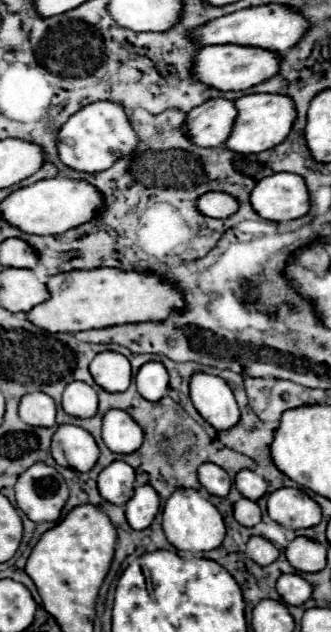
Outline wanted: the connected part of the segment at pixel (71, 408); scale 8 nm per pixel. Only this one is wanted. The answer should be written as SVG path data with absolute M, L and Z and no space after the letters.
M72 381L66 385L62 393L62 407L68 415L92 417L98 409L96 391L82 381Z

